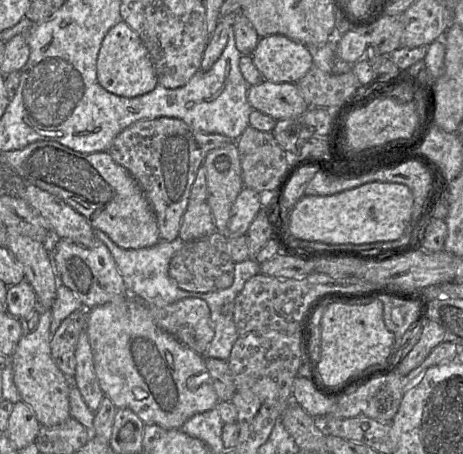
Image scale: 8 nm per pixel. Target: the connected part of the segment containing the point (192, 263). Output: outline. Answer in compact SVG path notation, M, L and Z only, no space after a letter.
M215 231L207 237L185 242L170 260L170 277L186 291L207 293L229 288L234 281L235 265L230 255L229 237Z

